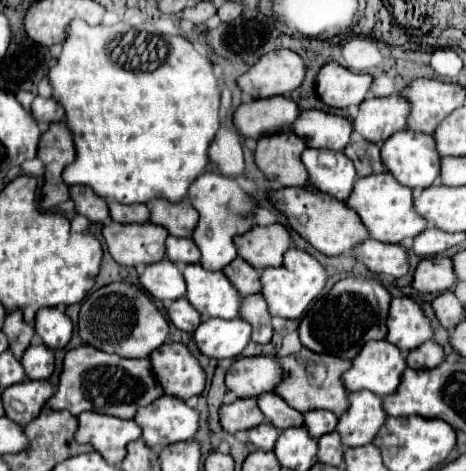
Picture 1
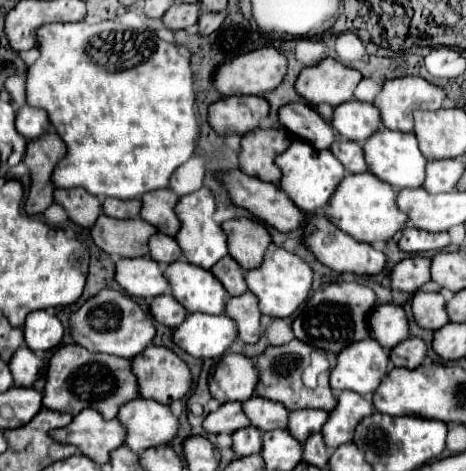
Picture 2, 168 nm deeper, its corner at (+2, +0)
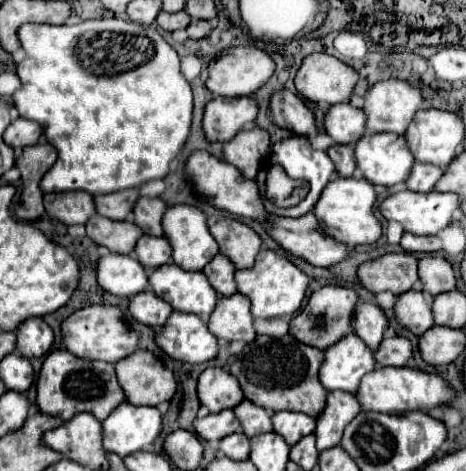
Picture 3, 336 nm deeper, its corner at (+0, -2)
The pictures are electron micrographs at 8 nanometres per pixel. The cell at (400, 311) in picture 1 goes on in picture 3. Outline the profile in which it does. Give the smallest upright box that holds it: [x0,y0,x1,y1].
[353,303,387,351]

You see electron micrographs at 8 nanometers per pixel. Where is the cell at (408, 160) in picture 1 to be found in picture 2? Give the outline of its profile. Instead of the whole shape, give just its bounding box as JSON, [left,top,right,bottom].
[363,129,427,189]

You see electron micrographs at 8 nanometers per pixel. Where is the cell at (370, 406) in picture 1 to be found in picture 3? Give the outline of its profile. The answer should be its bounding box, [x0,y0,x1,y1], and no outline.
[315,391,361,449]

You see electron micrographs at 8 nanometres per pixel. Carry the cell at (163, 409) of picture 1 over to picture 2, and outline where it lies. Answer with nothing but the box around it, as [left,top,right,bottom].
[117,397,179,453]

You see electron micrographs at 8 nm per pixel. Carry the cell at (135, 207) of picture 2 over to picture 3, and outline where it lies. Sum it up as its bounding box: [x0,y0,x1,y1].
[95,189,139,221]

